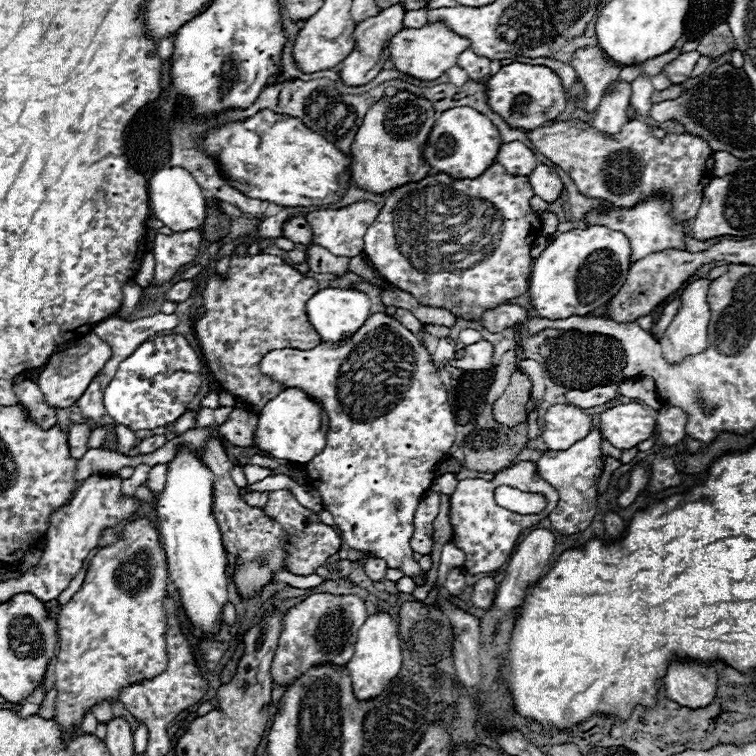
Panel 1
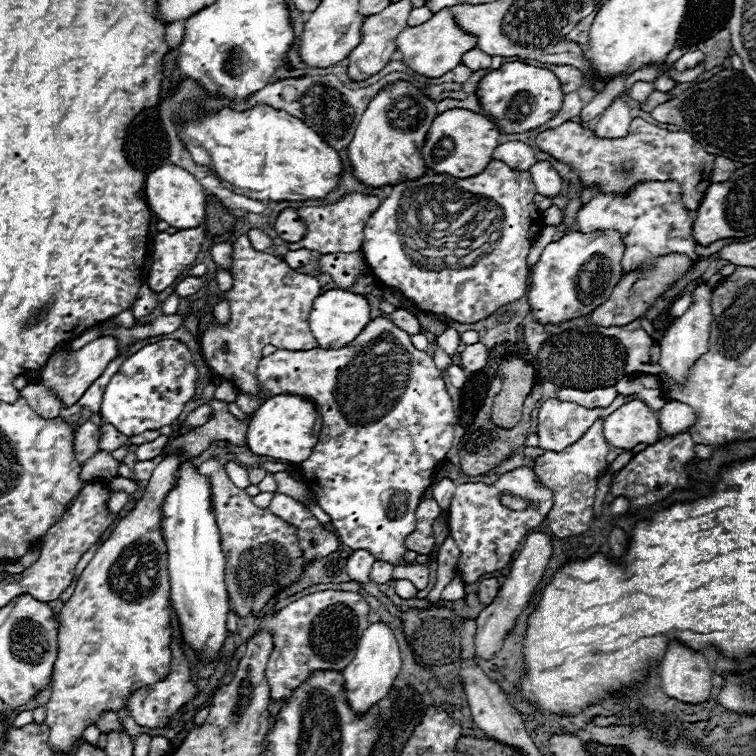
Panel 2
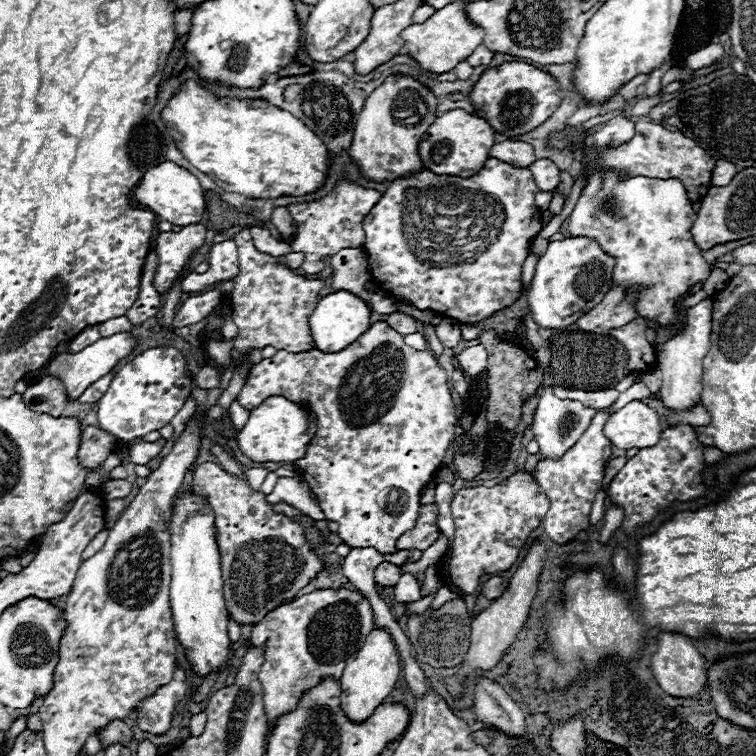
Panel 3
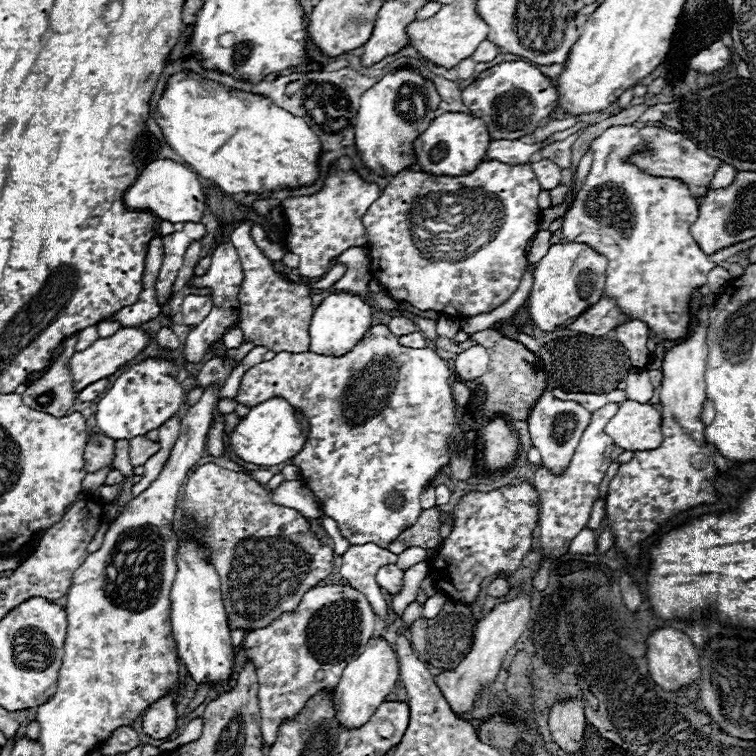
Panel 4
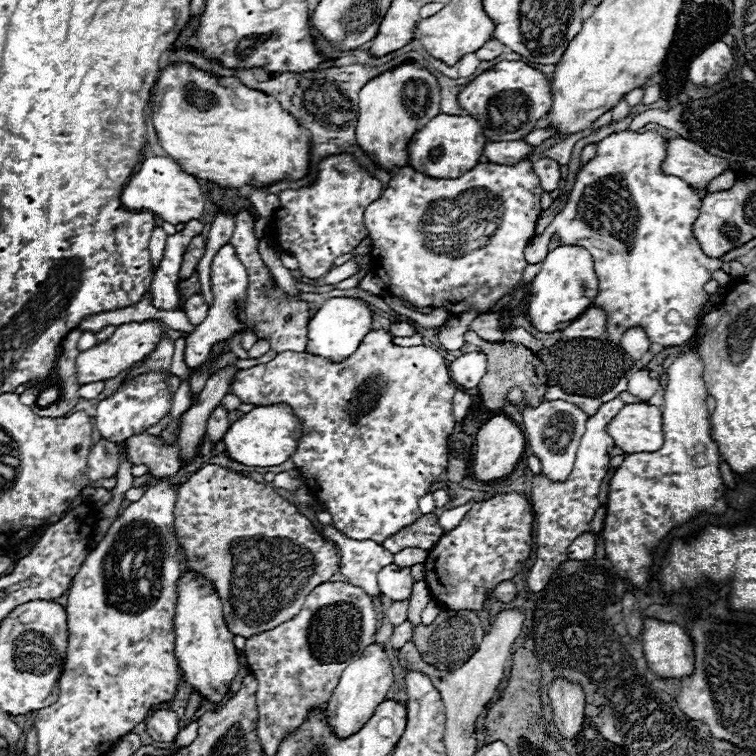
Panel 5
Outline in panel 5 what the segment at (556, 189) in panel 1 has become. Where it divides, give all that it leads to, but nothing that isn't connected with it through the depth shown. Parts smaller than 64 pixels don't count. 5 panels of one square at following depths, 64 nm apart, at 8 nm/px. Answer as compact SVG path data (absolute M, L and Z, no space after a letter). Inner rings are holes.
M540 158L532 164L534 172L538 174L540 178L540 186L544 192L552 192L558 188L558 182L562 178L562 172L560 172L560 164L550 160L550 158Z

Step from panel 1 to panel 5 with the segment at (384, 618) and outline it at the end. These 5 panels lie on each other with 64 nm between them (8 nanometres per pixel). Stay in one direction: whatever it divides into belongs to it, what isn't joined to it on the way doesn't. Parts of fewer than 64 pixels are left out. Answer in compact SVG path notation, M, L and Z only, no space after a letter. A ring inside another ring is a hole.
M372 644L366 648L360 660L352 662L340 676L340 682L326 704L326 722L338 738L348 738L356 734L374 714L380 702L384 702L386 692L392 686L392 662L388 662L388 654L382 646Z

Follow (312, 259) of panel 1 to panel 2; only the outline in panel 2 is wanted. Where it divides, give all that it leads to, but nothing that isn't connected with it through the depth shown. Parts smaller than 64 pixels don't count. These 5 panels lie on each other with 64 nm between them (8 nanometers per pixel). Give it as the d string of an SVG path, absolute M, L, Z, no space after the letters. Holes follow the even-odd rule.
M338 252L337 254L315 254L316 269L329 274L337 288L347 290L358 276L366 276L370 270L364 262L364 254L358 252Z

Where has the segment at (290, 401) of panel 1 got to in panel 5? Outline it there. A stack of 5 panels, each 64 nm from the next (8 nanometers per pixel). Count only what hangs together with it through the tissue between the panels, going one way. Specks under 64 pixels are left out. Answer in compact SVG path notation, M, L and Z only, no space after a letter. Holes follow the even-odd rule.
M286 404L280 406L256 406L242 418L238 418L224 434L224 446L230 460L246 466L278 466L286 462L298 446L300 424L290 414Z

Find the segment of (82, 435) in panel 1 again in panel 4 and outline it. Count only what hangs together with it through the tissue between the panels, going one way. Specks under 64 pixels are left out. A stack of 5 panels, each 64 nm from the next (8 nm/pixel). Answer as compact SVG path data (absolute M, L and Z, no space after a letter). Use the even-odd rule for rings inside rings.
M92 434L86 446L86 472L98 472L106 466L112 466L116 458L114 444L116 442L112 438L106 438L102 434Z

